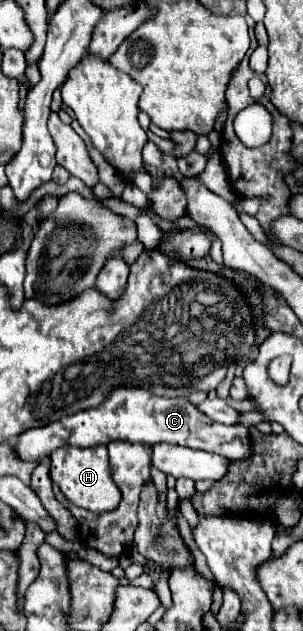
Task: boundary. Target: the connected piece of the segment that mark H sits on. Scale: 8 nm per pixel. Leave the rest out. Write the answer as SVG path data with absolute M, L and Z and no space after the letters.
M60 447L52 451L50 455L50 477L54 483L60 485L64 497L74 503L76 507L94 511L94 513L106 513L114 511L120 503L120 489L116 487L112 475L110 475L110 463L108 463L108 449L106 447Z

